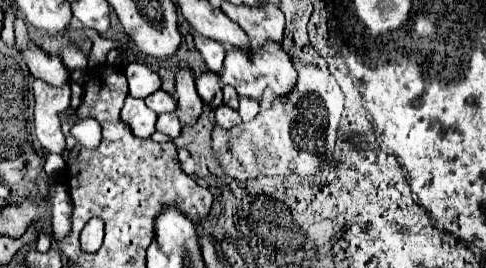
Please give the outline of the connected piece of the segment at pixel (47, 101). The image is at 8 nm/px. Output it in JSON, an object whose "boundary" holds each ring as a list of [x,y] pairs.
{"boundary":[[[35,78],[35,134],[39,144],[47,152],[63,152],[65,146],[65,136],[61,132],[61,122],[59,114],[69,108],[69,96],[71,88],[69,86],[51,86],[43,84],[43,80]]]}

